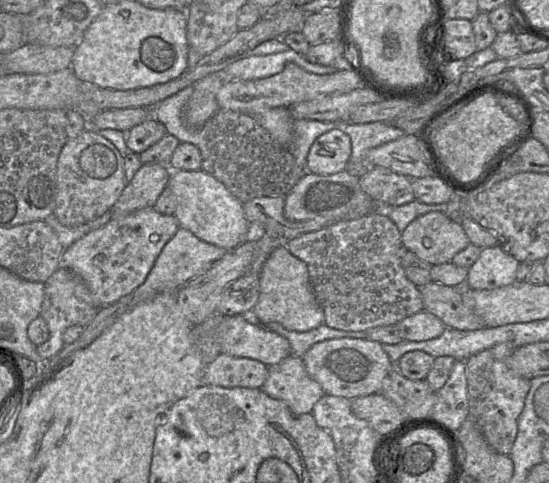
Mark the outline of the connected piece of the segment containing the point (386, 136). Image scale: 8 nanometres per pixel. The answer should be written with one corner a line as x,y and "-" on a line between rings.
339,123
339,129
350,137
353,163
364,163
367,152
385,143
395,141
406,133
390,123

